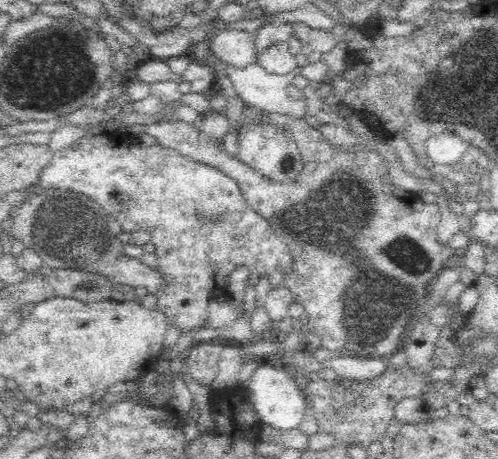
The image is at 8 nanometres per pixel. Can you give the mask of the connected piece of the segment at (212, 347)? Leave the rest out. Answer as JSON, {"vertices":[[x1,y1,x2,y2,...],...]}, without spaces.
{"vertices":[[223,342,194,343,190,354,186,358,184,371,190,373,192,381,197,381,202,386,208,386,216,379,219,369,219,359]]}

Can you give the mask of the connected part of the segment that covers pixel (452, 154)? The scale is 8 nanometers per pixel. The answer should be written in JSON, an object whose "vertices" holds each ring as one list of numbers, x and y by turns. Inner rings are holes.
{"vertices":[[450,132,432,133,425,140,425,149,431,162,449,167,459,166,467,146,458,134]]}

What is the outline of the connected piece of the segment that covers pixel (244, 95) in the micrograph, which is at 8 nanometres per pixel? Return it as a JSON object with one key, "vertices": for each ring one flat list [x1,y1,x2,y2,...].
{"vertices":[[258,63,250,64,246,68,234,68,222,64,222,70,226,72,230,78,236,94,242,98,242,102,247,105,252,105,262,112,268,111,278,114,287,114,292,116,292,119,306,119,310,112,306,105,306,97,300,97,298,100,292,99,286,91,292,86,291,80,295,77,293,73,288,74,272,74,267,72,263,66]]}

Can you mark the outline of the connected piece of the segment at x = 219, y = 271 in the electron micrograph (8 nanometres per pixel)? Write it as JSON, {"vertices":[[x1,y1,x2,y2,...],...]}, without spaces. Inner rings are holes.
{"vertices":[[127,127,121,128,120,133,106,132,104,134,98,134,98,136,94,136,94,134,92,134,92,136,82,136,82,138,74,142,72,146,56,151,48,161,47,166,42,169,40,185,42,185,42,189,62,189,87,196,99,204,99,207,102,208,106,216,111,216,111,218,116,219,116,222,121,226,123,232,144,231,150,235,150,250,158,257,154,266,155,272,160,273,160,275,162,275,162,281,164,281,164,284,154,292,154,295,156,295,158,299,156,307,166,317,168,327,172,328,172,326,174,326,174,328,178,328,181,336,195,328,201,328,205,325,210,302,220,297,226,299,229,278,232,277,234,270,238,266,244,265,250,270,247,283,254,284,255,287,259,284,260,278,262,278,264,274,271,275,273,272,282,272,282,274,286,275,295,270,295,261,294,257,290,254,289,246,282,240,282,237,279,237,278,234,274,232,274,229,269,225,269,221,248,206,244,194,242,194,242,189,236,180,234,180,234,177,226,175,226,173,212,167,212,165,202,164,200,161,192,160,190,157,184,156,182,153,176,151,176,149,158,144,146,148,146,146,140,144,139,135,131,134]]}

